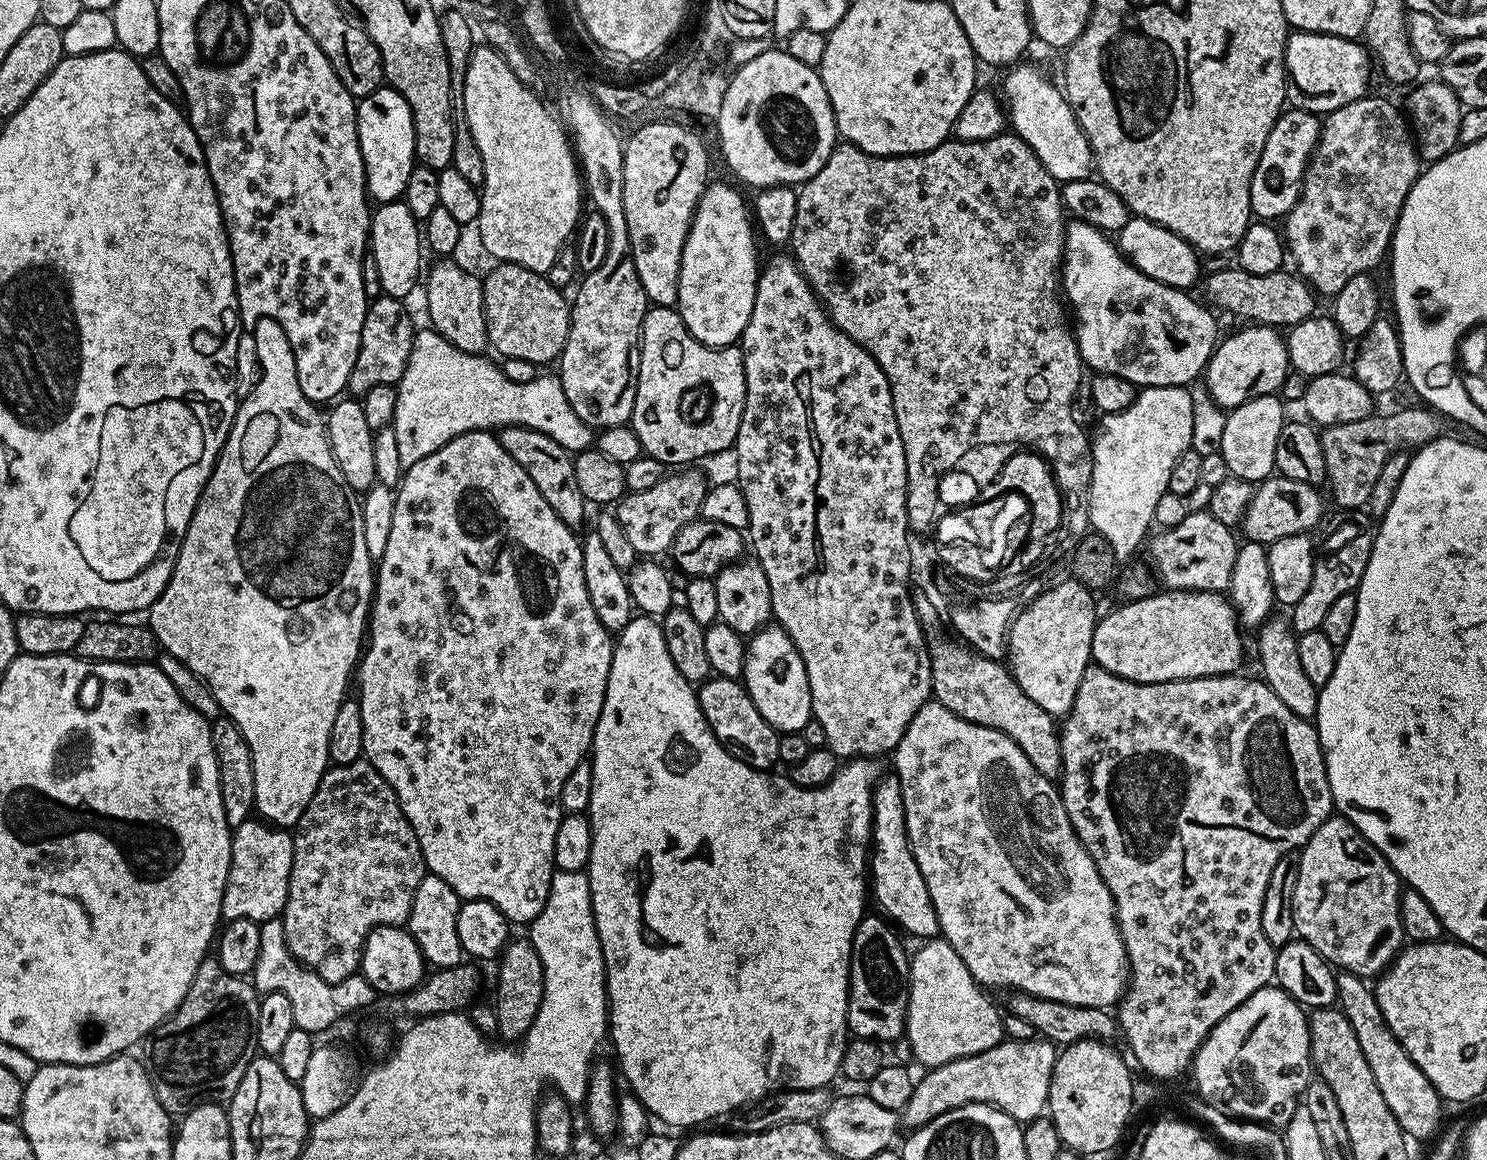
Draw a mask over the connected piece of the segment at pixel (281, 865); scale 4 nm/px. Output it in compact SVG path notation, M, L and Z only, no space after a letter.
M250 818L232 832L230 870L224 887L220 915L225 921L263 922L279 917L284 910L292 869L293 833L263 819Z

